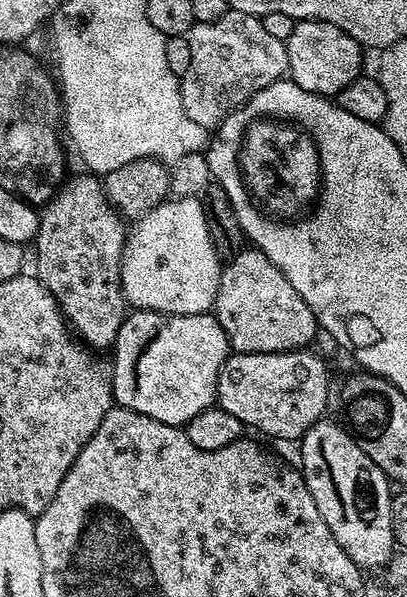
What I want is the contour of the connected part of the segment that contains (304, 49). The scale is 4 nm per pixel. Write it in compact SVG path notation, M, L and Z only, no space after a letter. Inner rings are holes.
M301 19L296 22L293 33L287 38L287 56L289 77L301 89L314 95L337 97L345 85L350 85L364 70L364 48L359 46L349 33L337 29L337 25L317 21L316 19Z

